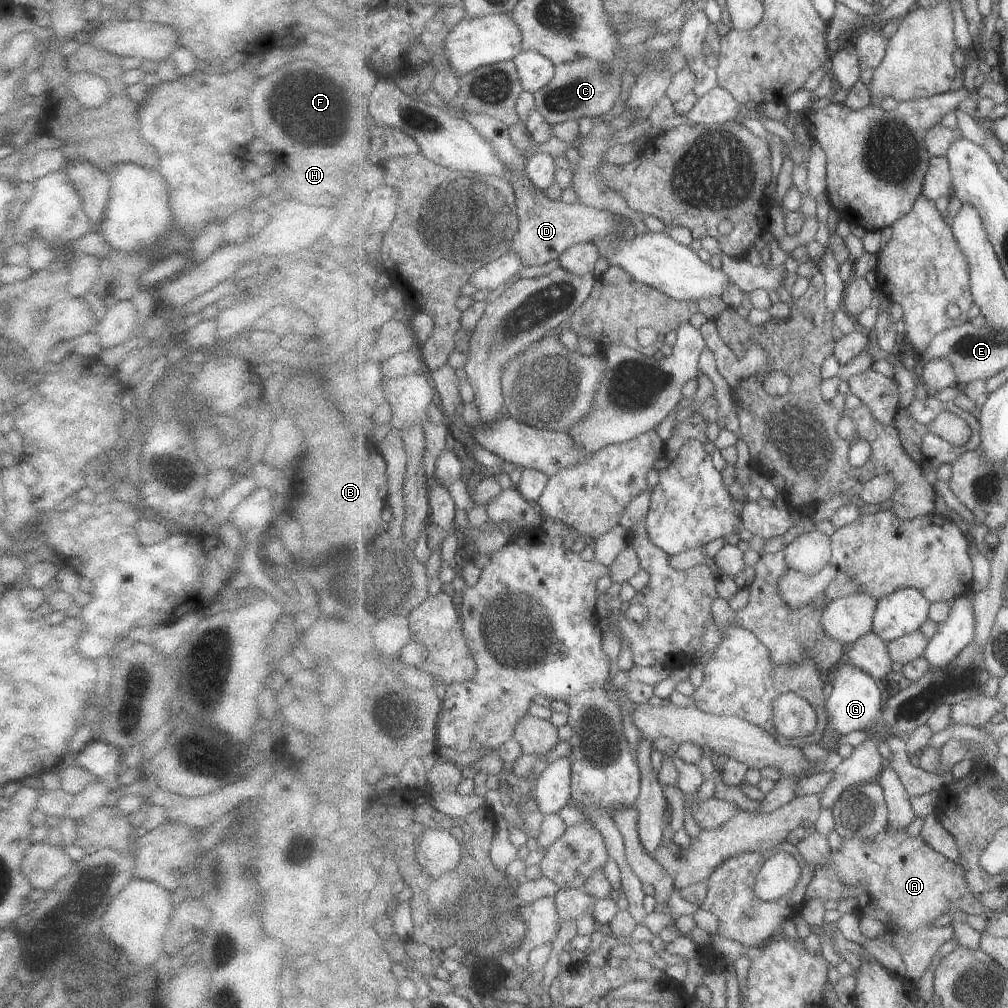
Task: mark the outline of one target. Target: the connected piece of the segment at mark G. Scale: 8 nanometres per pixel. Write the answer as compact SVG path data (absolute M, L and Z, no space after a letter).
M839 662L826 676L826 680L833 686L826 703L828 726L836 733L845 736L845 734L851 734L857 730L865 731L878 723L884 724L882 721L883 696L877 686L877 680L869 673L859 670L850 662L843 665Z

